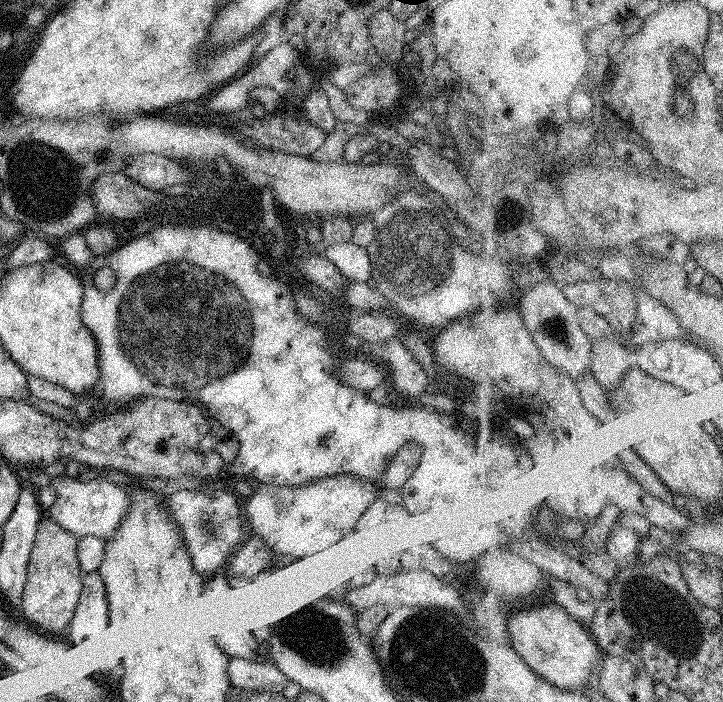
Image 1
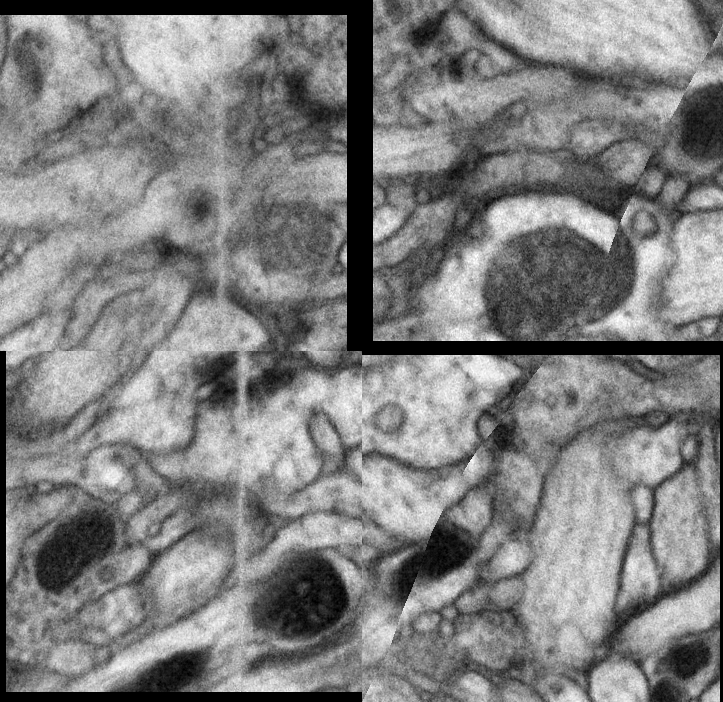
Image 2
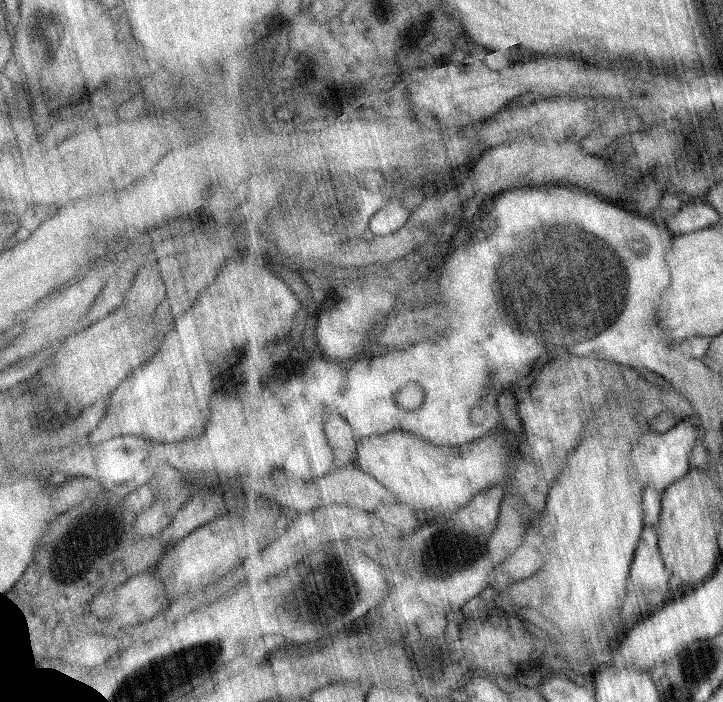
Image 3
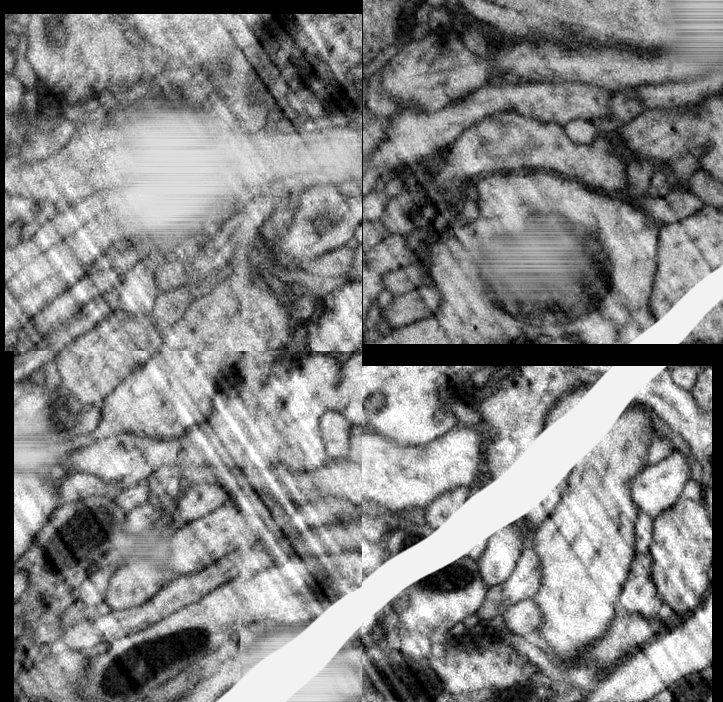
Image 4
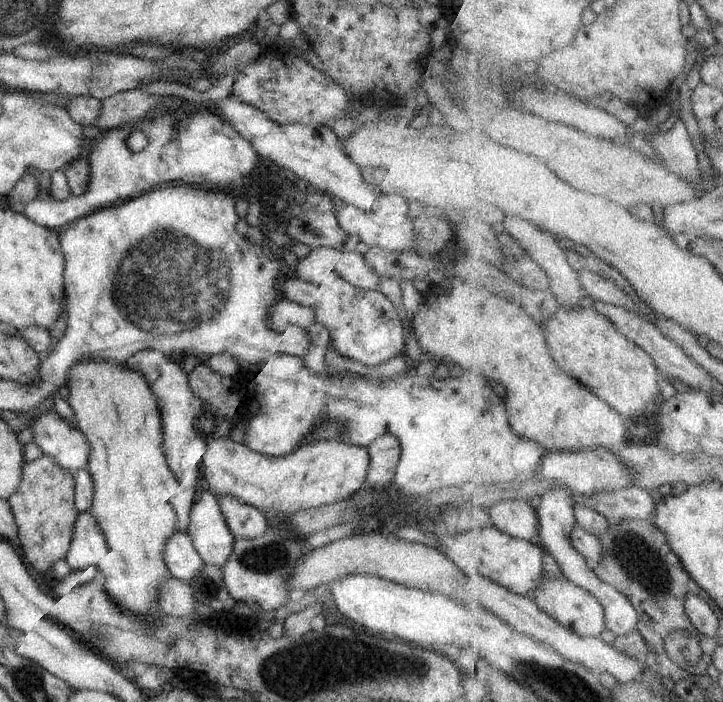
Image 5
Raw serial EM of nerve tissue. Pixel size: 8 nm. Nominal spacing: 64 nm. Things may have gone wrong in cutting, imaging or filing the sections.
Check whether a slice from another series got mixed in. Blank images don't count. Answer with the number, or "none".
none

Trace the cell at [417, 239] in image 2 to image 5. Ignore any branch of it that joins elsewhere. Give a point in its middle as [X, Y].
[349, 266]

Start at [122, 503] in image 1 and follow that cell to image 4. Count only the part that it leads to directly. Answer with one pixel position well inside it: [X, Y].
[657, 489]

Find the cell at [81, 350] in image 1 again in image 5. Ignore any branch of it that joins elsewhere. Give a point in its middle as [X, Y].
[13, 269]

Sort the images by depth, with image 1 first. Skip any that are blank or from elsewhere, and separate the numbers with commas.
1, 2, 3, 4, 5

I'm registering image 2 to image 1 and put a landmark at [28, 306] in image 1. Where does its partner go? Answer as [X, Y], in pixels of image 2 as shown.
[718, 252]

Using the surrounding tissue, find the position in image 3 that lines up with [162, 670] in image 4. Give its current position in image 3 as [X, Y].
[176, 685]

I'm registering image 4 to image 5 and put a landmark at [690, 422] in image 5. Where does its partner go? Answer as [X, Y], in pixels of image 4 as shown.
[35, 407]

